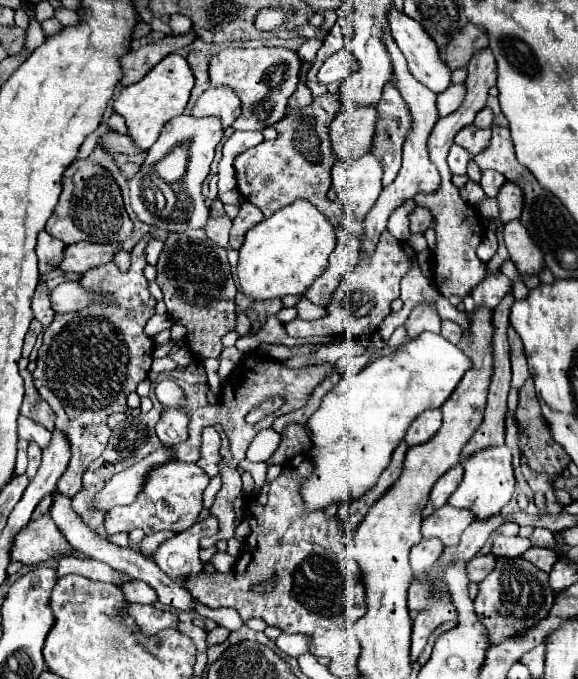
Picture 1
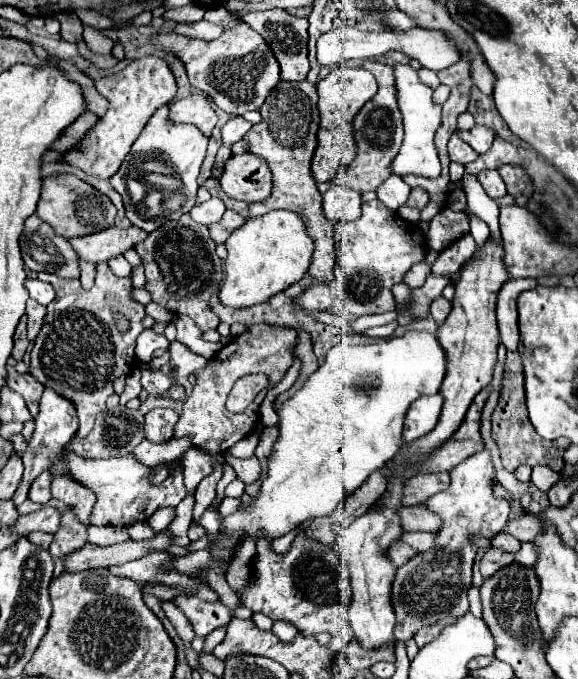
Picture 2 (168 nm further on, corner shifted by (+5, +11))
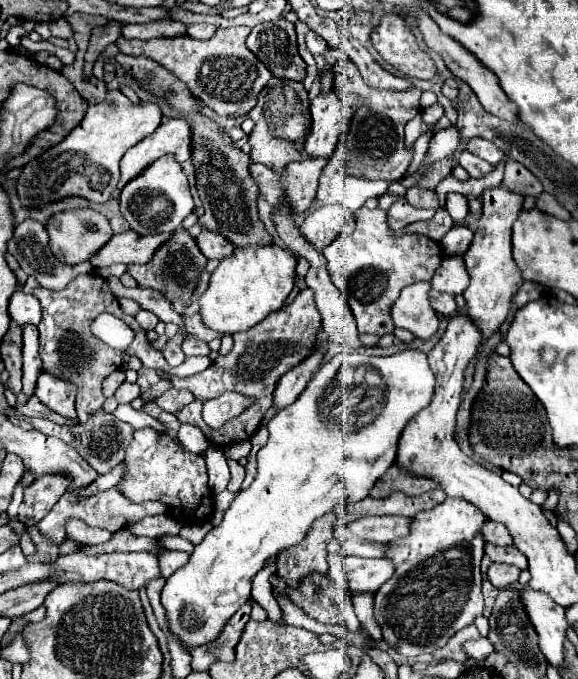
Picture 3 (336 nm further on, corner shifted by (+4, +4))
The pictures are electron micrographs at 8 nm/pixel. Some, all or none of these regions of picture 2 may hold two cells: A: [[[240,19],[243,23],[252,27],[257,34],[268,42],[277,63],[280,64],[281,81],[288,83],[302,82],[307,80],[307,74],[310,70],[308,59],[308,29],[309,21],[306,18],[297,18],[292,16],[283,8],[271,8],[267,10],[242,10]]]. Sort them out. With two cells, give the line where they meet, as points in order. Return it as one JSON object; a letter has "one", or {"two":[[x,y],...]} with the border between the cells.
{"A":"one"}

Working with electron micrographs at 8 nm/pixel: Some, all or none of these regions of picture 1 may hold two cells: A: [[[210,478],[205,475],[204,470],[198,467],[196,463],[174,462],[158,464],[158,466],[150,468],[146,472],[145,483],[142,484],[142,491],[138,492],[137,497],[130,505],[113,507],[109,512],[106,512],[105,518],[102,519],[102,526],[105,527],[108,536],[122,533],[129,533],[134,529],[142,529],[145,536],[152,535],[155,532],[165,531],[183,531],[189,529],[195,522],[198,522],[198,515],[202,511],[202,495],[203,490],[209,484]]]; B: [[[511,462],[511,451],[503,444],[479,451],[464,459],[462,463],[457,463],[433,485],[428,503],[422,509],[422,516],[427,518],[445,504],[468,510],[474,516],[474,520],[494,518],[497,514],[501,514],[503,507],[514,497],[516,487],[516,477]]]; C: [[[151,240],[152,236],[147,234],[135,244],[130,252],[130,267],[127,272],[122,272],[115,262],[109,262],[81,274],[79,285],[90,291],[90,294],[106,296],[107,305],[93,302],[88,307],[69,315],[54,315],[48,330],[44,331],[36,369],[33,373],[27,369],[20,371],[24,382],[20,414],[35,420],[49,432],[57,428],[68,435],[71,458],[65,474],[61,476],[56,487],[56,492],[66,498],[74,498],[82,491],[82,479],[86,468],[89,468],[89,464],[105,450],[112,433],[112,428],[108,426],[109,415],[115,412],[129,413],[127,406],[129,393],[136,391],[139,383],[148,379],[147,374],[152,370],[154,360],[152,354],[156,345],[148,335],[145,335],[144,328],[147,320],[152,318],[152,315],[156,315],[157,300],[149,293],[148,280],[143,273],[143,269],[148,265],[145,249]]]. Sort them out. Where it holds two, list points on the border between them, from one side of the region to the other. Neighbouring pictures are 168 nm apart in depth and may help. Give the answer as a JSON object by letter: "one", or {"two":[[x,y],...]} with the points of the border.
{"A":"one","B":{"two":[[461,463],[463,470],[462,478],[446,500],[447,503]]},"C":{"two":[[32,373],[33,386],[37,393],[52,408],[55,427]]}}

